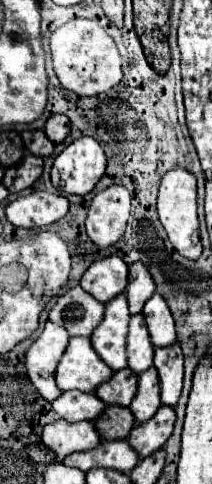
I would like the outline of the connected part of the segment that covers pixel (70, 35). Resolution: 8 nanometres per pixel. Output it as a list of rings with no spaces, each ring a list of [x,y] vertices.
[[[75,19],[53,31],[51,35],[51,53],[53,53],[53,69],[61,81],[61,85],[77,95],[99,95],[115,87],[121,73],[121,57],[115,41],[107,35],[107,31],[87,19]]]

